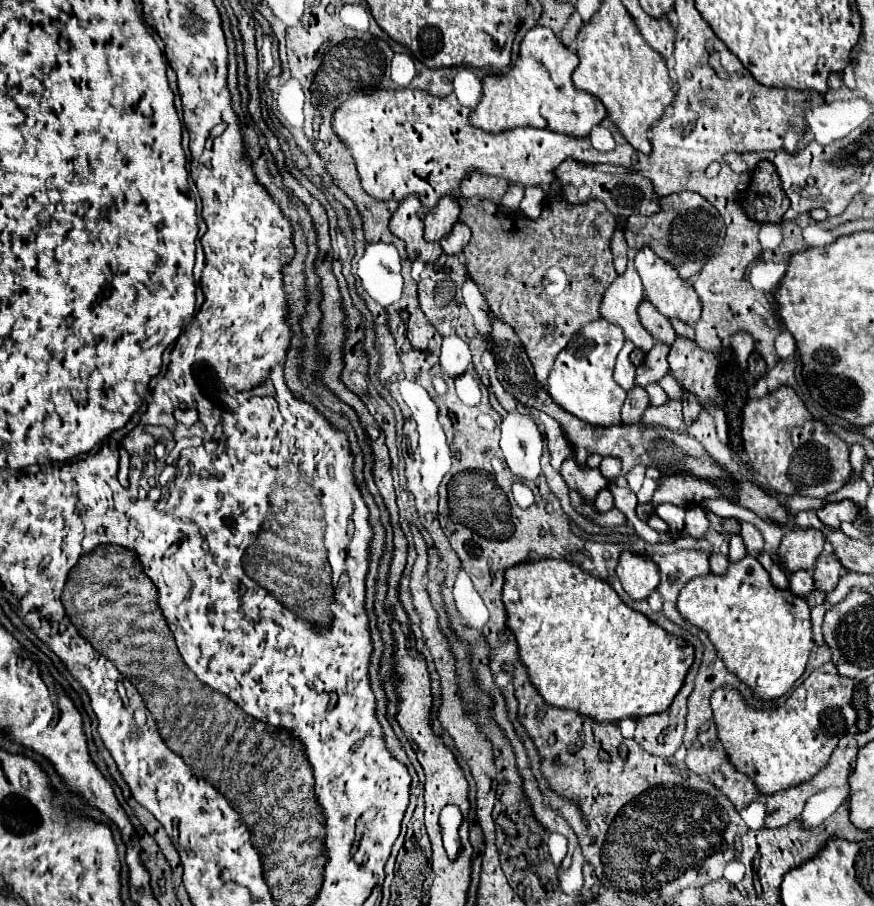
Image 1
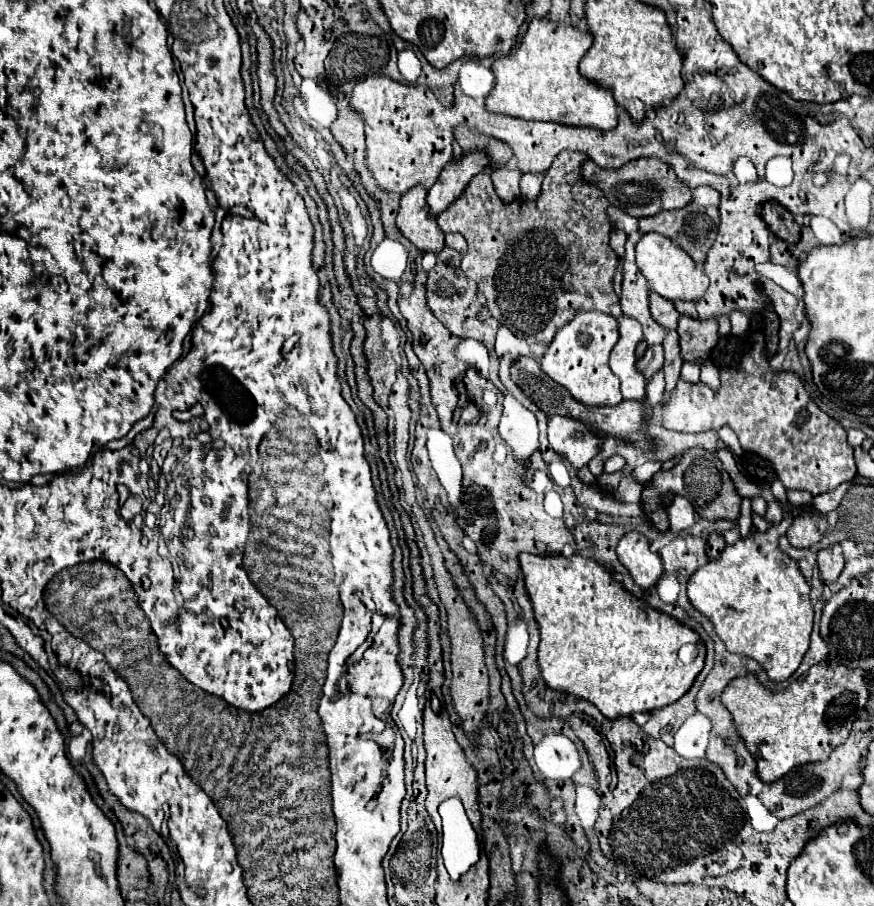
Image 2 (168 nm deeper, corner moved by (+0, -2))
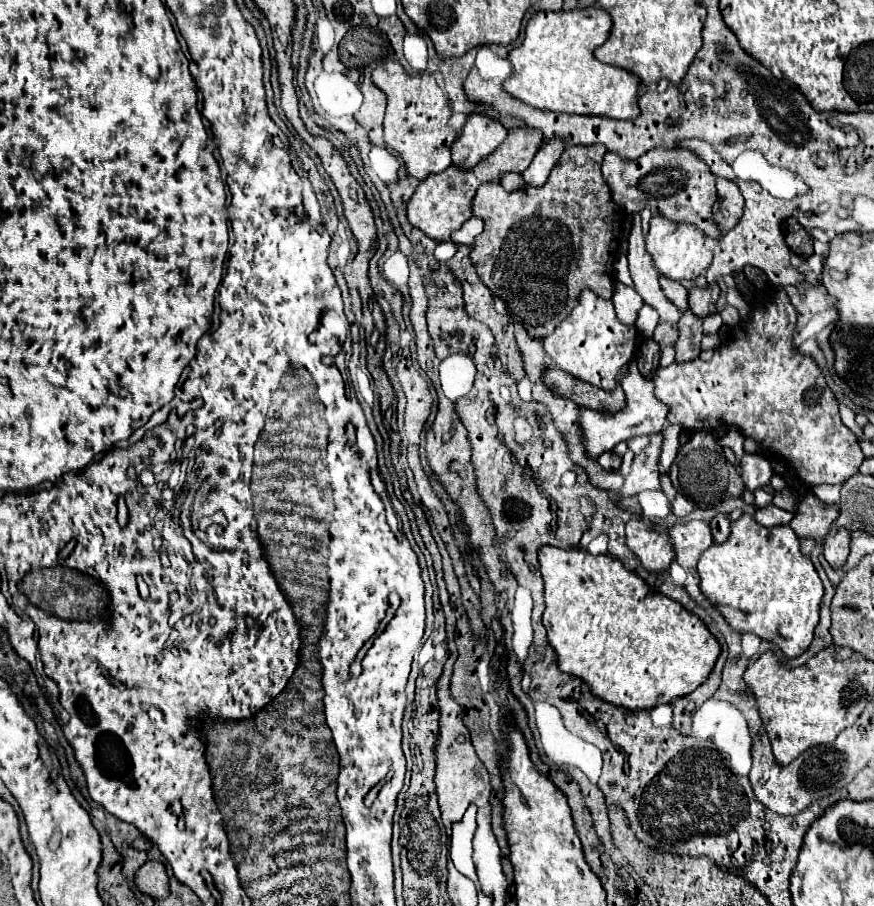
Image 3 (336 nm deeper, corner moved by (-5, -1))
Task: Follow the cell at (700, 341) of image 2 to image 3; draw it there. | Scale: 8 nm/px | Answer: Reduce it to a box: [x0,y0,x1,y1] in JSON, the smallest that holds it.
[689,286,719,320]

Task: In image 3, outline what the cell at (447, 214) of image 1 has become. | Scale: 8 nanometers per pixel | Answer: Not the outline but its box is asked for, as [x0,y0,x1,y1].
[451,114,507,170]

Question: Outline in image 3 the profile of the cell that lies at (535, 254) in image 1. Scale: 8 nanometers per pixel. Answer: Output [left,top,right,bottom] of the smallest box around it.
[469,144,621,338]

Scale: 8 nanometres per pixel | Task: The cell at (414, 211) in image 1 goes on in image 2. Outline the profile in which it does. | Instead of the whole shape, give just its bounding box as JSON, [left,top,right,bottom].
[396,183,444,253]

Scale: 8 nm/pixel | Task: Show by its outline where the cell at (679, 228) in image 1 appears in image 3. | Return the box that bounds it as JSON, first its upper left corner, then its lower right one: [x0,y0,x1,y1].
[713,178,743,234]

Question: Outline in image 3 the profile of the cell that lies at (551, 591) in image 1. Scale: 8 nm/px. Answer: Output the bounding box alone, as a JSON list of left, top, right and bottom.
[539,546,721,710]

